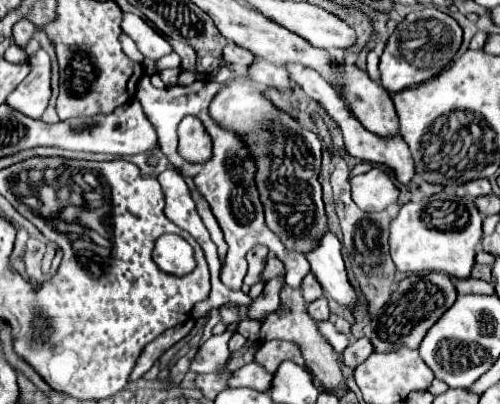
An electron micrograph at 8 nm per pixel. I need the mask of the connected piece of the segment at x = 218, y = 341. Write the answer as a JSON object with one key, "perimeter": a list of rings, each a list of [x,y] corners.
{"perimeter":[[[238,323],[228,325],[228,329],[222,335],[210,337],[206,343],[200,345],[196,357],[190,363],[190,371],[194,373],[218,373],[222,367],[228,365],[230,359],[230,349],[228,349],[228,339],[236,331]]]}

